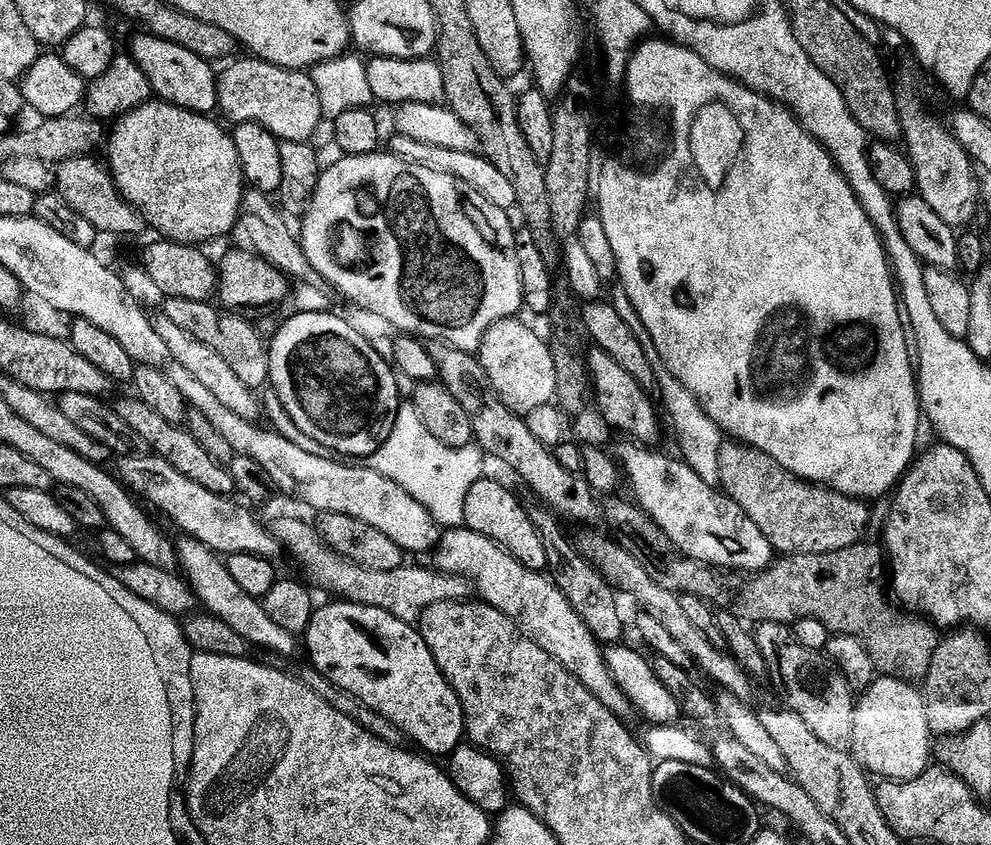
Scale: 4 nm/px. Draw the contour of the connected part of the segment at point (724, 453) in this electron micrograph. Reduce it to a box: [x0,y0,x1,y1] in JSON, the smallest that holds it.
[718,442,872,556]

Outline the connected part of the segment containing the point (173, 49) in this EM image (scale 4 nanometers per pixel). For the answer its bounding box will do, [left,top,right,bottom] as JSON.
[130,34,219,115]

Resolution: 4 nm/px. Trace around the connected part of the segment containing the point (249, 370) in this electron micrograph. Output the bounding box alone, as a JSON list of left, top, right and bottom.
[162,298,270,390]

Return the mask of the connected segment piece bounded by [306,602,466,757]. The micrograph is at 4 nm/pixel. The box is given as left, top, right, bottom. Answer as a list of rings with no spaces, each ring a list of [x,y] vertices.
[[[324,604],[315,609],[306,633],[308,654],[312,658],[311,667],[319,675],[334,682],[350,694],[358,694],[366,706],[370,706],[379,716],[384,716],[394,726],[398,726],[409,741],[414,740],[425,748],[425,753],[433,757],[444,756],[456,751],[466,736],[464,706],[460,696],[453,690],[444,671],[438,666],[430,646],[422,638],[419,627],[386,614],[386,610],[371,608],[365,604]]]

